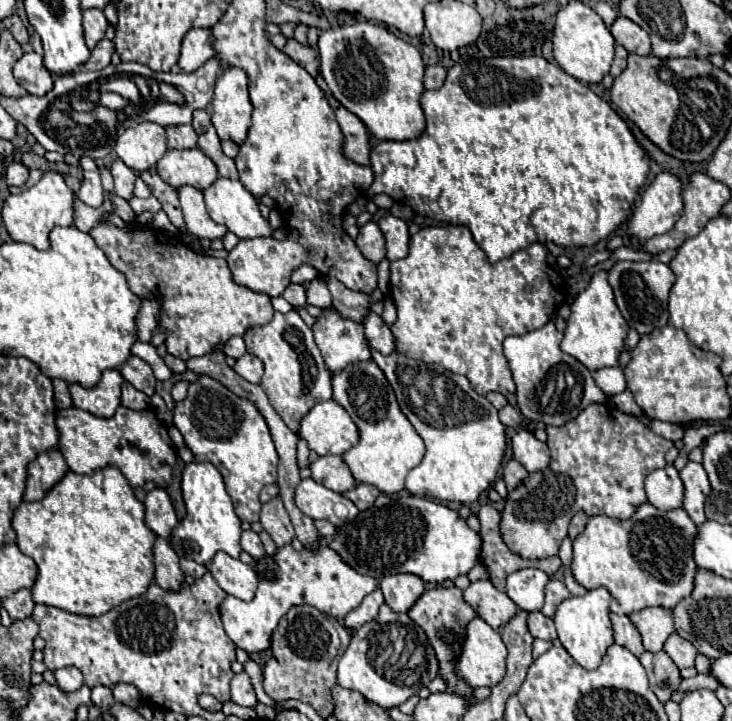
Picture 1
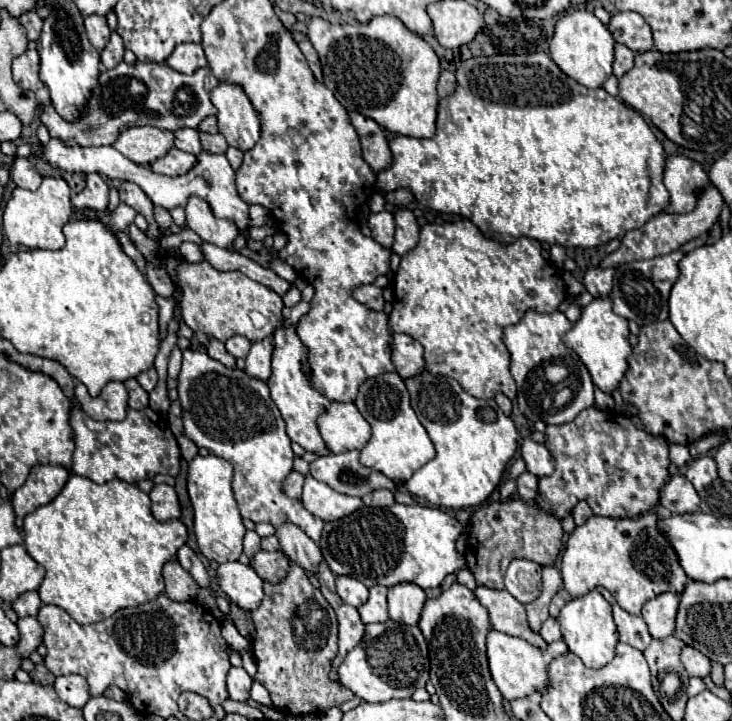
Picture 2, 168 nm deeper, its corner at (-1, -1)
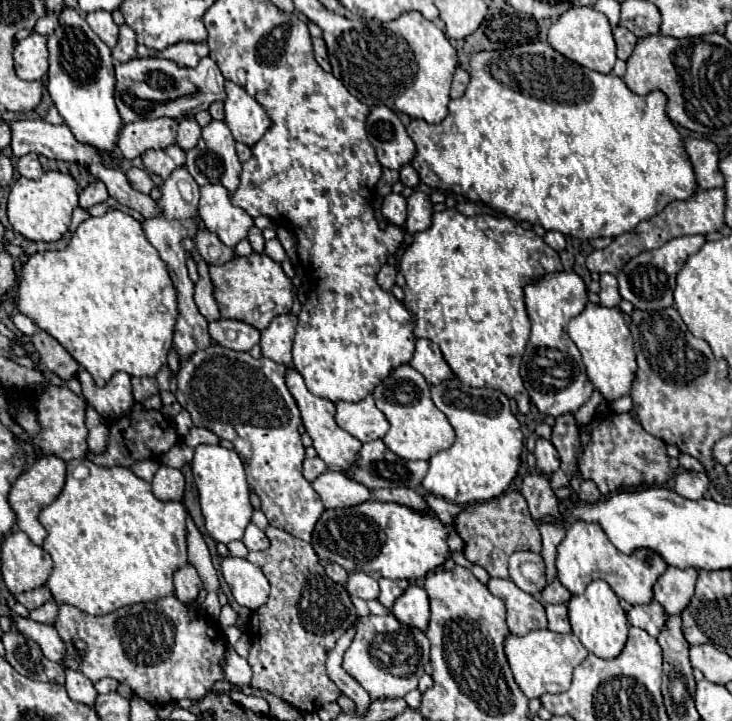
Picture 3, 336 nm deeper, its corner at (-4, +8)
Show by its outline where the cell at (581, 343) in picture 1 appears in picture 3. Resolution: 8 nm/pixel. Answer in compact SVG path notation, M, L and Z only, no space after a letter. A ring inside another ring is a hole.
M589 302L587 308L579 316L571 318L567 332L569 332L569 338L575 342L575 346L581 352L585 372L593 388L607 402L615 402L621 396L629 394L635 372L637 372L637 362L635 362L631 332L619 308L605 308L605 306L595 306Z

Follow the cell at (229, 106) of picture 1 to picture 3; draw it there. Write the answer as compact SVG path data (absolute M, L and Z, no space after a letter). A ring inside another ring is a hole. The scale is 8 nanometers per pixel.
M227 80L225 92L225 122L231 128L233 138L247 146L255 146L271 126L269 116L263 106L235 82Z

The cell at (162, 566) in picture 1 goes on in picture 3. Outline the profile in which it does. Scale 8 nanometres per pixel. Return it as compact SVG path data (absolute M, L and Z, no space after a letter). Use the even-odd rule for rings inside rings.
M191 564L175 572L175 596L179 602L189 604L197 600L201 588L203 588L203 582Z

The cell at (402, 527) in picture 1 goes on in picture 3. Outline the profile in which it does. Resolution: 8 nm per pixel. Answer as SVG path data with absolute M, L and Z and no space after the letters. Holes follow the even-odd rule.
M367 500L353 508L325 510L313 530L311 546L321 560L335 562L335 564L343 566L347 572L365 572L365 574L373 576L375 580L379 580L379 578L415 580L415 578L423 578L429 570L435 570L451 556L449 546L447 546L447 534L451 530L453 530L453 526L443 526L433 512L421 514L421 512L415 512L401 504Z

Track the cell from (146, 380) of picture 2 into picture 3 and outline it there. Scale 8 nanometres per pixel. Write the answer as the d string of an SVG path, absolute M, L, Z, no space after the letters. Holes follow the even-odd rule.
M167 366L157 372L155 380L159 382L159 390L167 390L167 392L173 392L173 394L177 392L177 380L175 380L175 376L171 374L171 370Z

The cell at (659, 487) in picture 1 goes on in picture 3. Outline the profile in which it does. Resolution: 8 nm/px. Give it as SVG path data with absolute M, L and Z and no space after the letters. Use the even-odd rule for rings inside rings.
M681 470L675 476L675 492L689 500L703 498L707 494L707 486L709 486L709 478L705 472Z

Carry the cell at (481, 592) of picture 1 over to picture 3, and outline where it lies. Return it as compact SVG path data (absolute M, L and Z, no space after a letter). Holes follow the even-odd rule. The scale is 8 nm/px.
M491 578L487 584L489 592L501 598L507 606L507 624L511 630L511 618L521 618L521 634L527 634L537 628L547 628L545 608L531 594L517 588L511 580Z

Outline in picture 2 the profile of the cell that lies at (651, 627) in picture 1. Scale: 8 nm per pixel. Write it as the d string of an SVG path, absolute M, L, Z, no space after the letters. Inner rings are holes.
M662 593L642 607L642 617L652 639L666 639L674 633L674 619L678 609L678 595Z

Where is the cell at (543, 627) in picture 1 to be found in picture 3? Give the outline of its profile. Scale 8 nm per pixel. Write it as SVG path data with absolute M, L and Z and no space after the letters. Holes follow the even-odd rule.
M545 604L545 610L547 610L547 618L549 618L549 630L561 632L561 634L571 632L567 604Z

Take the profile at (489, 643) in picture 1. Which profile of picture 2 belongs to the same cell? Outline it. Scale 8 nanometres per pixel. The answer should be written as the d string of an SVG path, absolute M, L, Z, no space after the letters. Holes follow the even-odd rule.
M490 629L488 637L486 637L486 653L488 653L490 675L492 675L496 687L500 689L500 693L504 695L506 701L512 701L516 697L526 697L534 689L546 691L546 667L554 657L558 657L566 651L568 651L568 647L564 641L550 643L544 651L540 651L524 639L518 639L518 637L512 637L512 635L494 631L494 629Z

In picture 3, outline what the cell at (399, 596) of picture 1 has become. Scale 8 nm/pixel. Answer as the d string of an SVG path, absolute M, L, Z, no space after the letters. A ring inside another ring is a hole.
M411 584L395 602L393 610L395 618L405 624L419 630L427 630L429 626L429 598L427 592L415 584Z

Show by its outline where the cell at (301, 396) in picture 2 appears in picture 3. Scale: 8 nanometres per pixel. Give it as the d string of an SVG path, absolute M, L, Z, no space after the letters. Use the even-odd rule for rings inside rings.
M291 368L289 374L287 374L287 386L289 386L293 398L295 398L297 404L299 404L305 430L307 430L307 434L313 438L313 448L317 450L317 456L329 466L329 470L335 470L335 472L341 472L341 474L349 476L351 468L357 466L359 450L361 450L363 444L361 444L357 438L353 438L351 434L347 434L345 430L341 430L341 428L337 426L337 422L335 422L335 404L329 402L329 400L325 400L325 398L313 396L313 394L307 390L307 386L305 386L301 374L299 374L295 368Z

